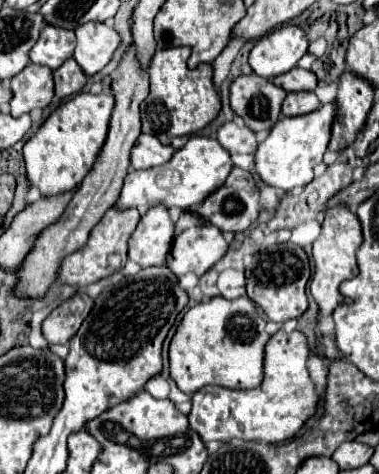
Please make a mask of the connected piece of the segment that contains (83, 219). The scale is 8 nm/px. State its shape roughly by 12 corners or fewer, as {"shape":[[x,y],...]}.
{"shape":[[134,45],[94,167],[22,261],[16,293],[42,297],[62,257],[114,205],[140,135],[148,73]]}

